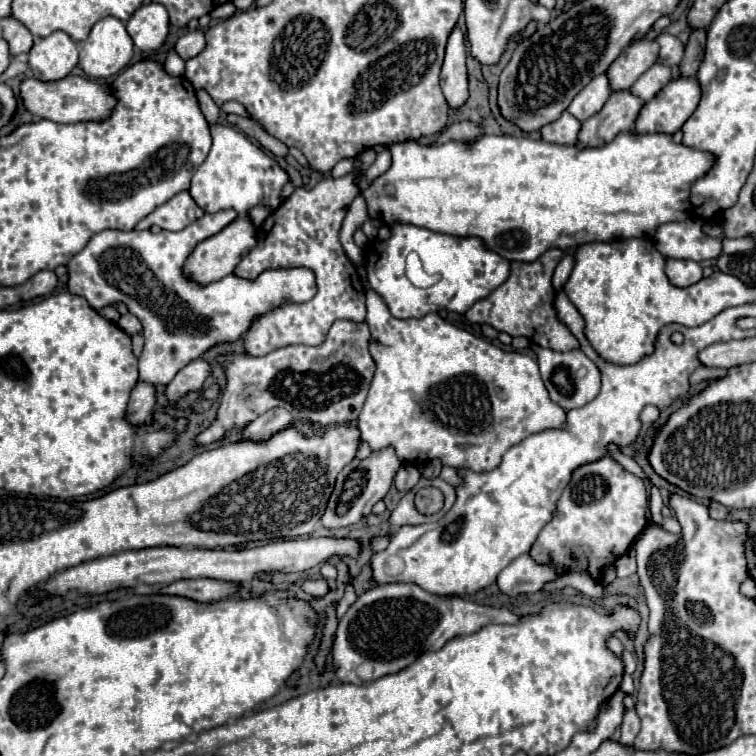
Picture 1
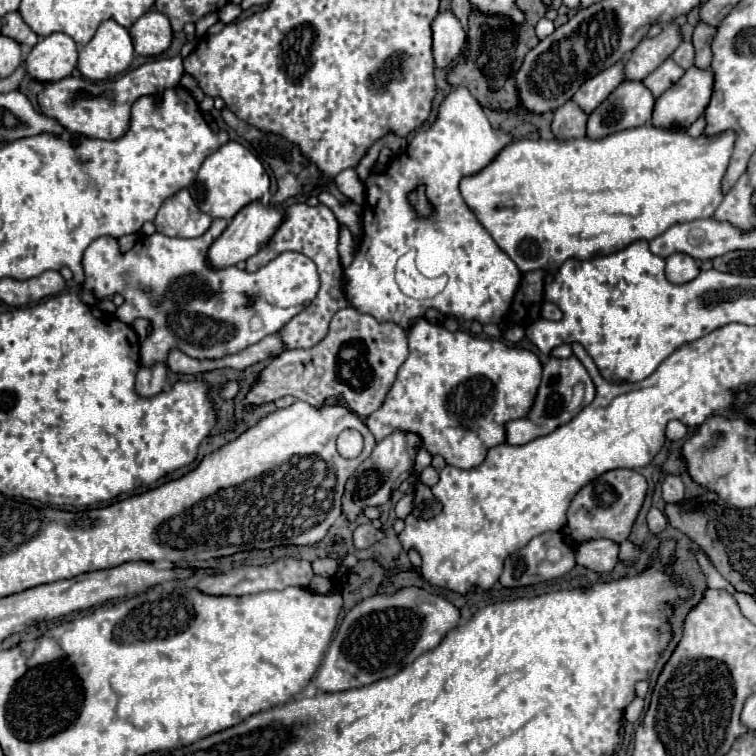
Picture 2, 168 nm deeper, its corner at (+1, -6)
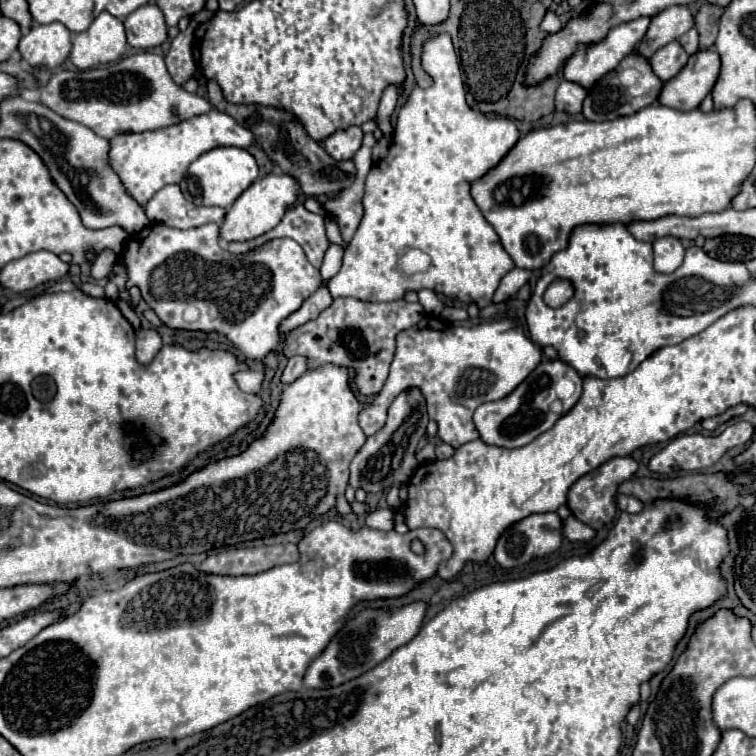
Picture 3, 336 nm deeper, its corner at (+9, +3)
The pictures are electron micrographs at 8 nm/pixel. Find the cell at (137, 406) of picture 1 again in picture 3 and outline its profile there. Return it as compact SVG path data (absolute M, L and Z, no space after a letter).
M138 329L136 331L136 355L140 363L148 363L162 347L162 339L158 335L158 331L152 329Z

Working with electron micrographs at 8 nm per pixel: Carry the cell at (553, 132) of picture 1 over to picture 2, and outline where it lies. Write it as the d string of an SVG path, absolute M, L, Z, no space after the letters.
M570 100L568 104L564 104L554 112L552 134L558 138L558 142L564 142L566 138L584 138L586 120L588 116Z

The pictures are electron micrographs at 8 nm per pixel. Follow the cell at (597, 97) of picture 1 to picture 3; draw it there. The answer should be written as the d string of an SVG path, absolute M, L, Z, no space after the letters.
M638 17L634 21L628 21L628 23L620 23L616 27L610 29L610 33L600 41L600 43L594 43L594 45L578 45L578 49L572 53L572 57L566 61L566 67L564 67L564 79L568 81L574 81L574 83L580 83L582 87L590 89L600 77L604 77L606 73L610 73L612 69L618 67L618 63L636 49L636 45L642 41L642 37L646 35L648 31L648 25L650 25L650 17Z

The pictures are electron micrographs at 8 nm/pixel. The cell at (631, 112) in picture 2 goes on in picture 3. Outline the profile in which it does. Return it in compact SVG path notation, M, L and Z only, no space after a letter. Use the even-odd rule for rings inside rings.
M630 53L626 55L622 61L620 61L620 67L610 71L608 75L604 75L590 91L588 91L588 97L584 99L584 117L588 121L608 121L608 119L614 119L614 117L624 117L624 115L632 115L636 113L638 109L644 109L646 105L652 105L660 91L662 91L662 81L654 75L654 71L650 69L650 63L646 57L638 55L638 53ZM626 69L636 69L638 71L638 81L634 85L624 85L620 81L620 73L626 71Z

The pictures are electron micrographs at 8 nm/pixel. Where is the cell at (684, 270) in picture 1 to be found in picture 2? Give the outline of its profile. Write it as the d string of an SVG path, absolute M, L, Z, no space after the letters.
M672 254L666 258L666 278L674 284L686 284L700 274L694 258L686 254Z

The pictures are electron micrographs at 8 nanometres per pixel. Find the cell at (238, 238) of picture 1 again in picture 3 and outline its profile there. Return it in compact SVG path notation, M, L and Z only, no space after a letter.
M270 173L262 179L256 179L228 209L220 229L220 237L224 241L248 241L274 229L278 221L284 217L286 209L290 209L290 205L296 203L298 191L300 191L298 181L294 181L294 177L286 173Z

